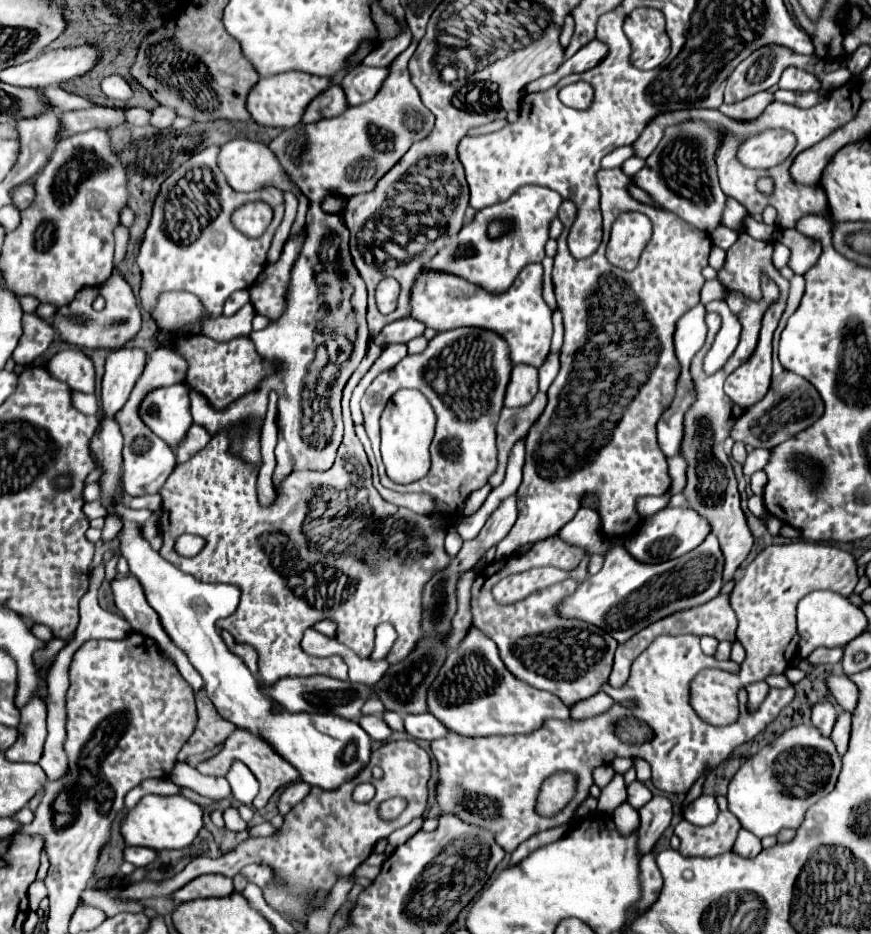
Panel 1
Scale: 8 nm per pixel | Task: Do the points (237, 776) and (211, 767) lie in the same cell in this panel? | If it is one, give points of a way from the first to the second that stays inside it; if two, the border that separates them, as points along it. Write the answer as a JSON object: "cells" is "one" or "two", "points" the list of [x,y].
{"cells":"two","points":[[225,777],[235,760],[240,760],[253,772],[253,776],[259,782],[259,793],[252,801],[252,805]]}

